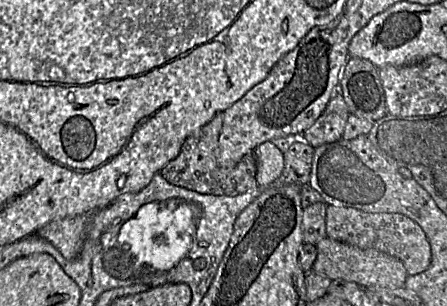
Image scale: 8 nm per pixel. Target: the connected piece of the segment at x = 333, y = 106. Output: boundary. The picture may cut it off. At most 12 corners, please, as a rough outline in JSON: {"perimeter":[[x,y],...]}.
{"perimeter":[[335,93],[301,139],[317,148],[342,138],[350,114]]}

